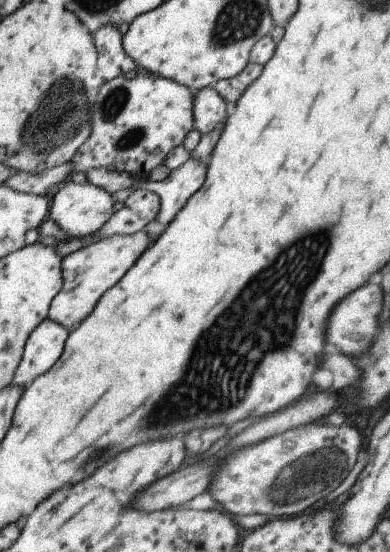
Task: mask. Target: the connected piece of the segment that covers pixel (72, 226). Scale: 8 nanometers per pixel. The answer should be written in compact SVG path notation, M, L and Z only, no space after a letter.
M66 182L52 196L53 206L49 218L73 239L89 236L100 231L114 215L113 206L115 206L115 201L113 195L114 193L110 193L91 182Z

